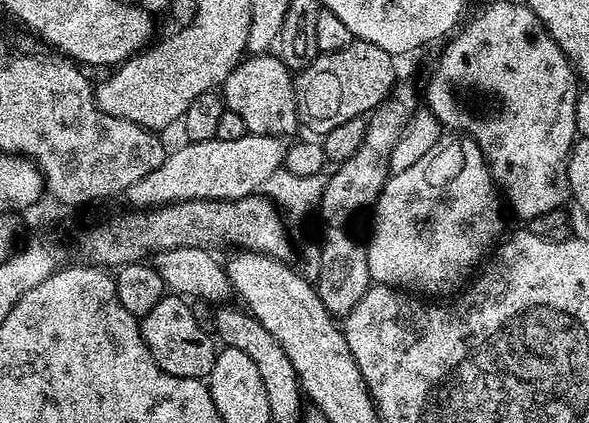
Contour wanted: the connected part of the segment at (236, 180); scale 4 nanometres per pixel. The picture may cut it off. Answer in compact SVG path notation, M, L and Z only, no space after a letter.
M246 133L243 139L219 139L212 137L210 141L189 141L177 150L170 152L151 171L151 175L143 175L139 183L135 183L127 190L129 205L133 207L156 207L158 205L174 205L176 201L234 201L240 197L252 197L258 191L264 190L265 184L275 175L278 169L285 163L286 142L280 137L268 137L267 135L255 135Z

